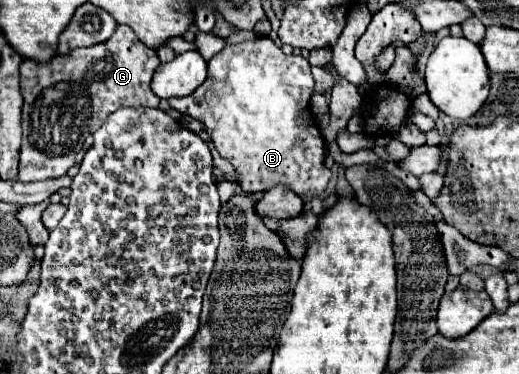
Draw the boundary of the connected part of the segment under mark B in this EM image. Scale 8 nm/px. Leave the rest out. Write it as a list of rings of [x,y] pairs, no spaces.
[[[258,37],[254,41],[242,41],[242,43],[236,43],[236,45],[226,45],[218,55],[214,55],[208,63],[208,77],[206,81],[188,97],[182,97],[182,99],[170,99],[170,107],[184,113],[184,115],[190,115],[192,119],[198,119],[202,125],[204,125],[204,131],[210,135],[216,151],[220,153],[220,157],[228,159],[236,173],[240,175],[240,187],[246,191],[246,193],[256,193],[256,191],[266,191],[274,185],[284,185],[288,187],[290,191],[294,191],[298,197],[302,197],[304,203],[308,203],[312,197],[318,197],[326,185],[328,185],[328,179],[330,179],[330,169],[326,167],[324,159],[326,159],[326,145],[324,145],[324,139],[322,139],[322,133],[320,133],[320,127],[318,123],[314,123],[314,117],[308,109],[310,105],[310,97],[312,97],[312,91],[314,91],[314,79],[312,79],[312,73],[310,73],[310,63],[302,57],[302,55],[284,55],[284,51],[270,39],[270,37]]]

